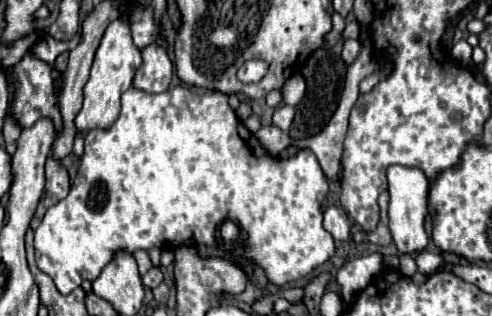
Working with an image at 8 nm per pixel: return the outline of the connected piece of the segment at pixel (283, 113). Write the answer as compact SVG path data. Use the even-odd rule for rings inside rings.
M278 105L276 111L274 111L274 125L280 127L282 131L288 131L290 125L292 125L292 119L294 119L294 107L290 105Z

